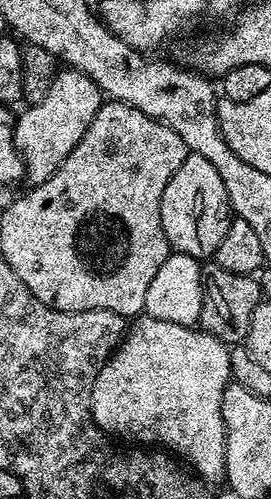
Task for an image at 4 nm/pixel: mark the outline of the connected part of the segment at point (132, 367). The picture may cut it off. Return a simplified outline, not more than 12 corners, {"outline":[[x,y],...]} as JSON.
{"outline":[[141,314],[101,362],[109,436],[223,480],[229,348]]}

